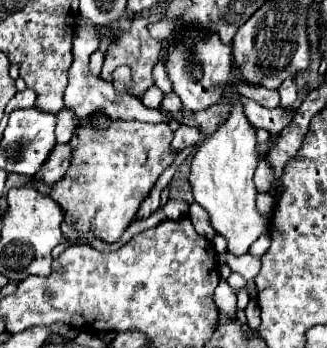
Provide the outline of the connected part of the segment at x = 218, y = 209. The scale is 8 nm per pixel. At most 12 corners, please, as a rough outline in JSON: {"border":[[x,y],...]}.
{"border":[[223,86],[227,120],[199,144],[191,190],[247,254],[267,232],[255,210],[255,126]]}

